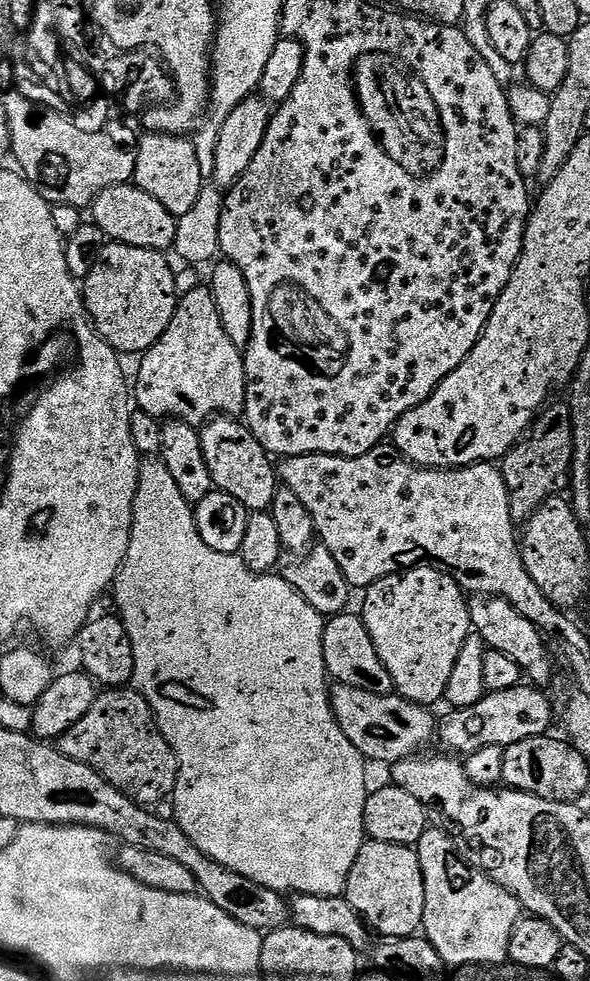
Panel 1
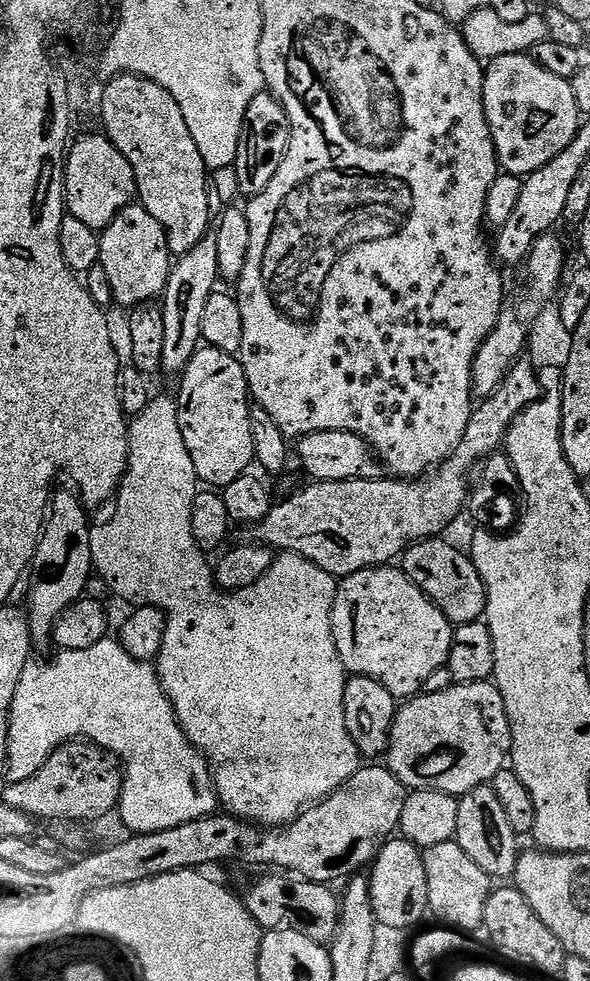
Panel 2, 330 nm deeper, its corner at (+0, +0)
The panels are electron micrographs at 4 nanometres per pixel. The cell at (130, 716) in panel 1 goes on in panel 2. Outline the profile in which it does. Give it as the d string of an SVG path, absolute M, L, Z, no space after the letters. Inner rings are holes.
M73 742L63 744L50 754L50 758L30 778L17 784L9 783L2 796L3 803L14 810L22 810L37 822L56 820L55 822L85 822L100 820L117 811L120 803L120 791L124 785L124 774L121 765L102 748L91 742Z

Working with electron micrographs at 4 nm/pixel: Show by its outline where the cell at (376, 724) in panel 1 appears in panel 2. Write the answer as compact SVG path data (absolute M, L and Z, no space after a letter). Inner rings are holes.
M495 683L458 684L438 694L413 696L396 709L390 730L386 767L409 790L445 792L457 798L491 785L492 779L509 763L512 754L512 731L506 718L504 699Z

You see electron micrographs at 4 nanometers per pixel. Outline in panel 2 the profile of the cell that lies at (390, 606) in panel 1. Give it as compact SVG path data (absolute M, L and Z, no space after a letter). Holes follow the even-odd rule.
M399 567L367 568L339 581L332 633L344 671L382 682L392 696L411 698L423 693L426 678L448 663L453 631L446 614Z

